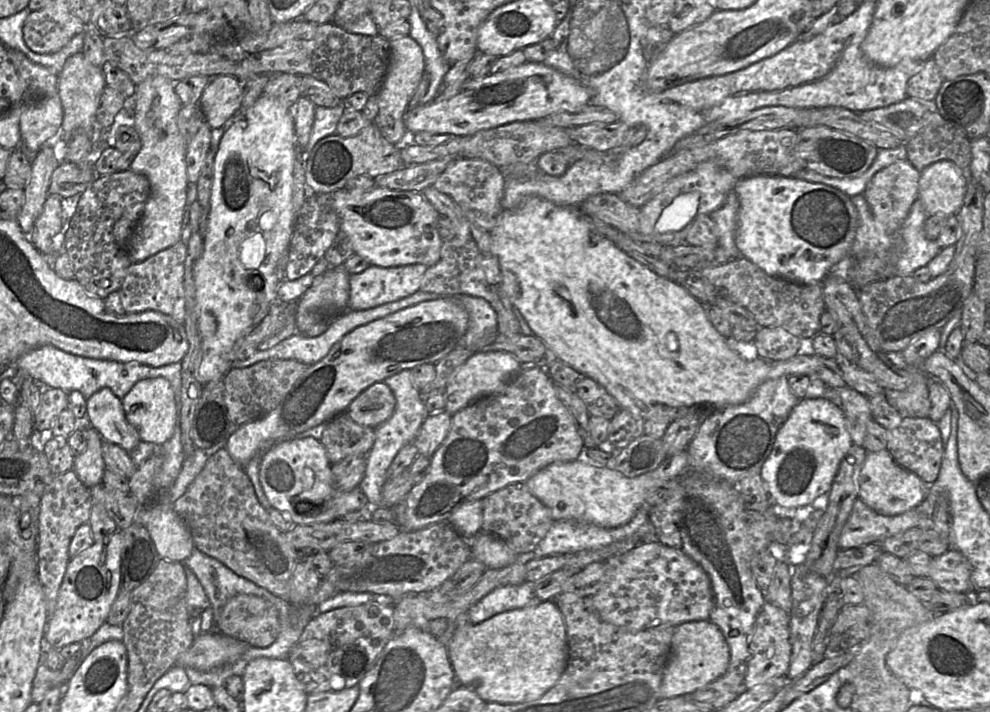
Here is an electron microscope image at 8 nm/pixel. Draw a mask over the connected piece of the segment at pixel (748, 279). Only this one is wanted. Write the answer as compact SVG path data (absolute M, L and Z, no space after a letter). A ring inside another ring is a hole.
M743 257L730 260L728 262L725 262L723 264L717 265L714 267L707 267L703 269L691 269L691 270L700 270L701 275L707 278L709 282L711 282L714 286L716 286L717 288L724 288L729 298L731 299L731 301L746 308L749 312L751 312L761 327L781 327L801 340L809 340L819 333L820 317L826 309L821 283L799 284L799 283L795 283L795 282L792 282L786 279L772 277L768 275L767 273L765 273L762 269L760 269L756 264L754 264L750 260L743 258Z

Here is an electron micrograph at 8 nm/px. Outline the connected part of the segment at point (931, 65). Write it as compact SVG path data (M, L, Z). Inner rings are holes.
M931 57L926 60L922 70L908 80L907 96L925 102L933 102L943 81L939 67Z

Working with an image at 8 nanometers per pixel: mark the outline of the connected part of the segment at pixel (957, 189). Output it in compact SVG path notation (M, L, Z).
M937 161L921 172L918 199L928 215L957 214L963 205L966 191L963 172L952 161Z

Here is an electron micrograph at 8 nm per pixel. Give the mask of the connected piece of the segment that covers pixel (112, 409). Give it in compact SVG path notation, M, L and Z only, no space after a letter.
M102 388L86 401L87 419L103 440L116 444L128 453L141 442L126 419L122 401L109 388Z

